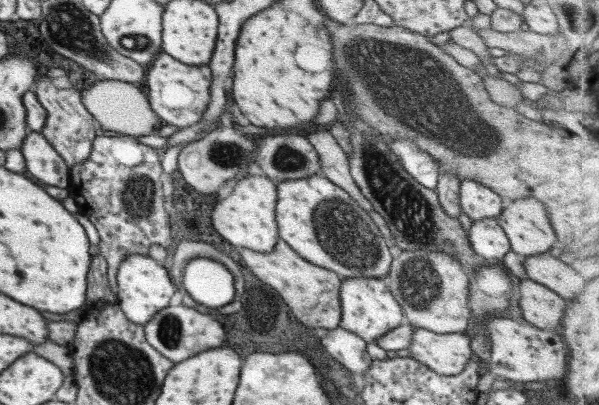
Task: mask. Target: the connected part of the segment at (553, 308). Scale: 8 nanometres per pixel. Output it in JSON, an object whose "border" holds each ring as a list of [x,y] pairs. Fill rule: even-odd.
{"border":[[[527,278],[517,284],[517,294],[518,307],[525,323],[545,331],[558,328],[567,300]]]}

